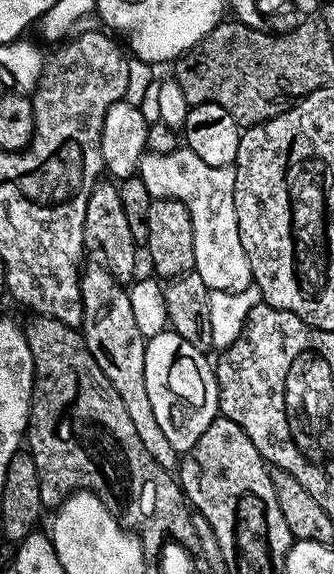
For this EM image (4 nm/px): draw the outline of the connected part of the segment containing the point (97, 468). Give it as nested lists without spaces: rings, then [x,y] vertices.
[[[35,315],[30,319],[32,321],[28,325],[25,325],[25,332],[29,351],[35,360],[35,382],[33,383],[33,391],[31,392],[31,414],[29,415],[29,423],[27,424],[25,445],[30,452],[33,463],[37,463],[37,479],[41,483],[41,503],[44,507],[51,511],[58,510],[66,497],[70,497],[76,491],[86,491],[97,495],[106,509],[119,520],[120,525],[124,529],[130,529],[143,545],[145,543],[145,537],[139,537],[141,535],[141,529],[145,531],[149,527],[159,527],[161,531],[166,531],[169,527],[173,527],[173,531],[187,531],[187,535],[191,535],[193,531],[193,535],[197,535],[191,521],[188,525],[183,525],[185,529],[181,529],[179,523],[165,523],[165,521],[173,521],[173,519],[191,519],[192,510],[184,498],[183,490],[180,489],[178,480],[168,470],[160,467],[153,459],[153,455],[149,455],[149,451],[145,451],[145,446],[141,443],[141,439],[137,435],[137,430],[133,428],[133,422],[129,419],[129,414],[125,412],[125,403],[121,403],[121,395],[117,395],[117,391],[113,391],[113,383],[109,383],[109,379],[105,379],[105,371],[101,371],[101,367],[97,367],[97,359],[93,359],[93,355],[85,343],[82,332],[78,328],[61,323],[56,317]]]

